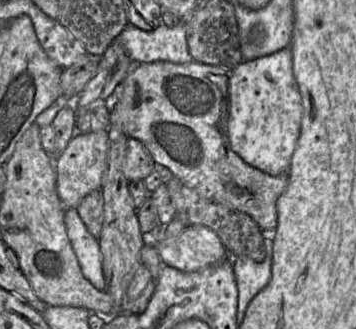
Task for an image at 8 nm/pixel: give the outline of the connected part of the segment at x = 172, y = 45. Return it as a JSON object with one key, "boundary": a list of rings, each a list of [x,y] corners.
{"boundary":[[[184,22],[174,27],[160,24],[151,31],[127,24],[114,40],[126,49],[134,62],[133,67],[154,61],[168,61],[175,64],[193,61],[187,45]]]}

